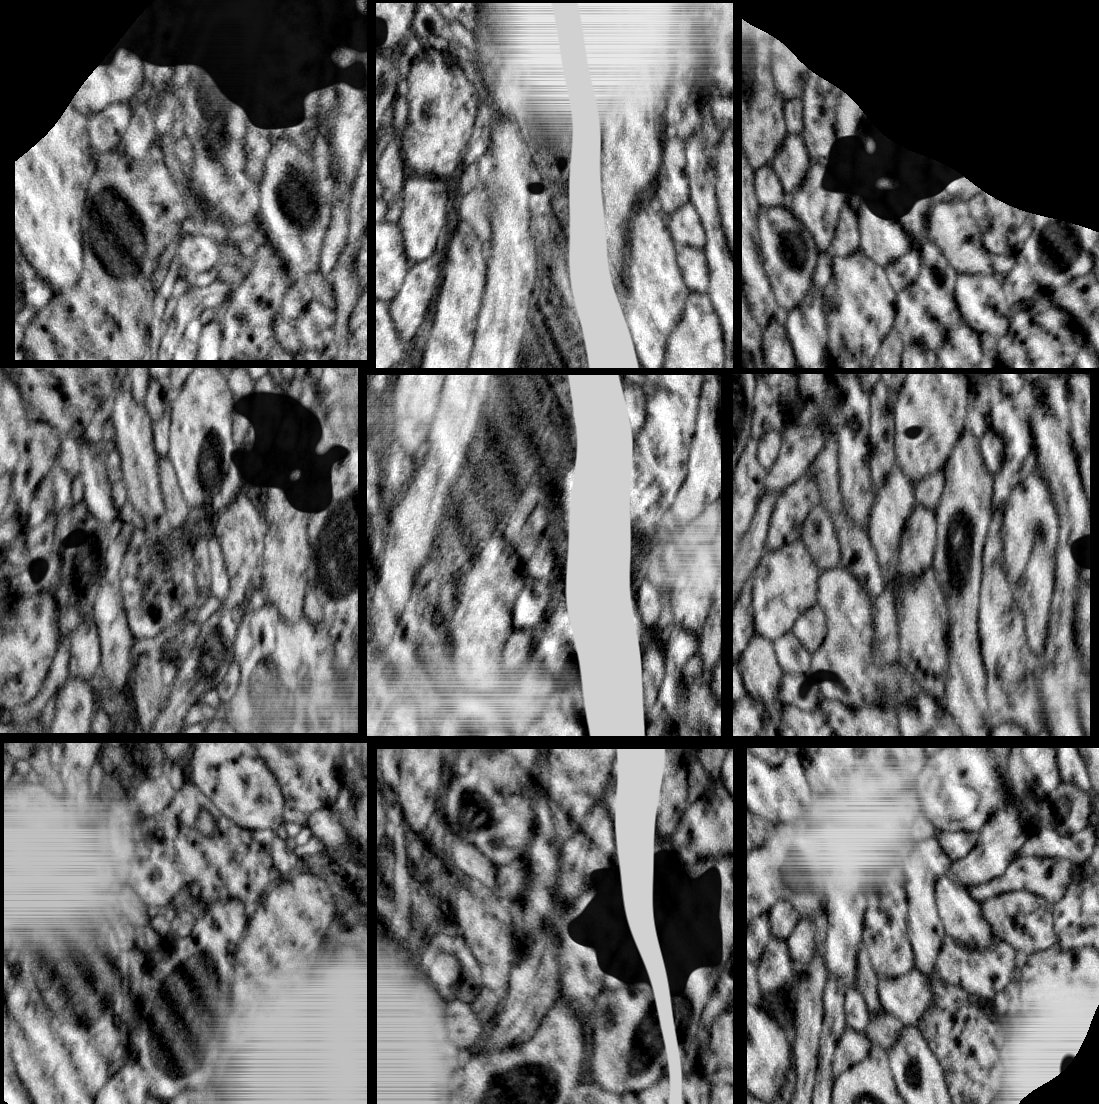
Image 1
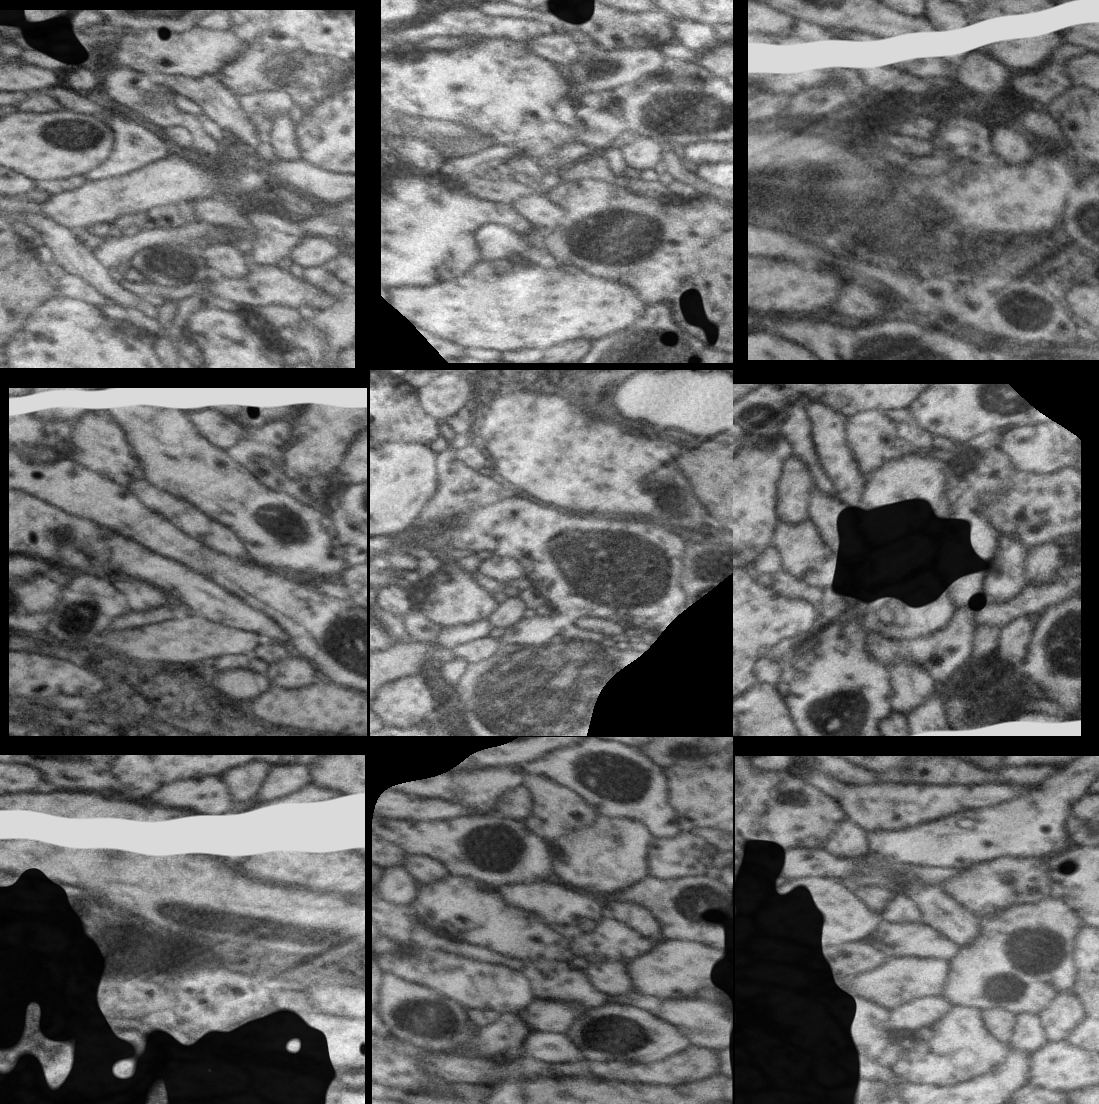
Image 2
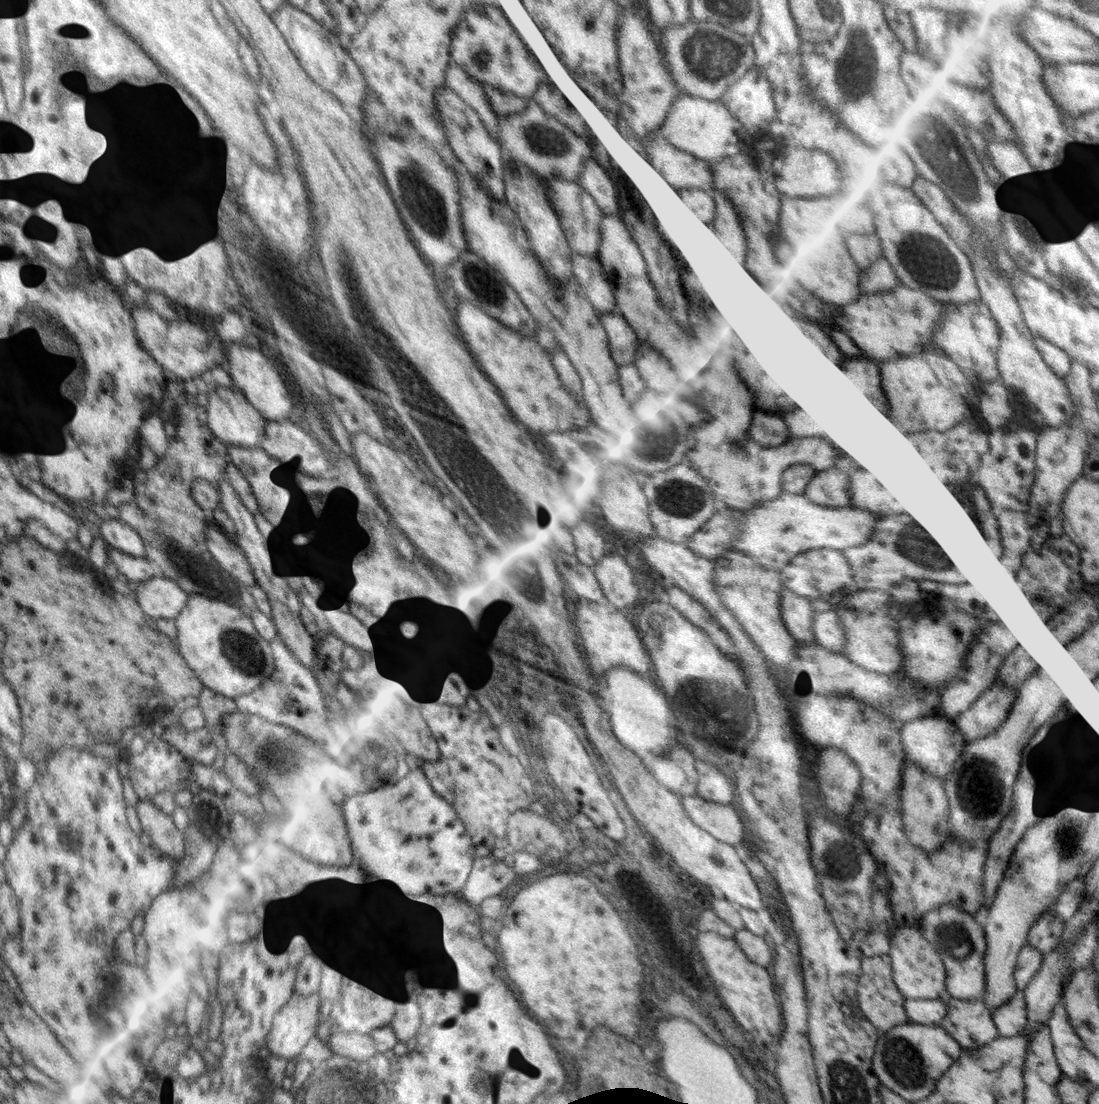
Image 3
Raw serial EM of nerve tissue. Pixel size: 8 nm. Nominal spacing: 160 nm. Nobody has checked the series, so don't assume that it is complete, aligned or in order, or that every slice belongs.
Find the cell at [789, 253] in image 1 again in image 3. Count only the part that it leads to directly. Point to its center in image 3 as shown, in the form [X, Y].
[580, 219]

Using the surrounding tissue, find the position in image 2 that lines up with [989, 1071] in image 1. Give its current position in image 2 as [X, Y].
[1036, 480]

